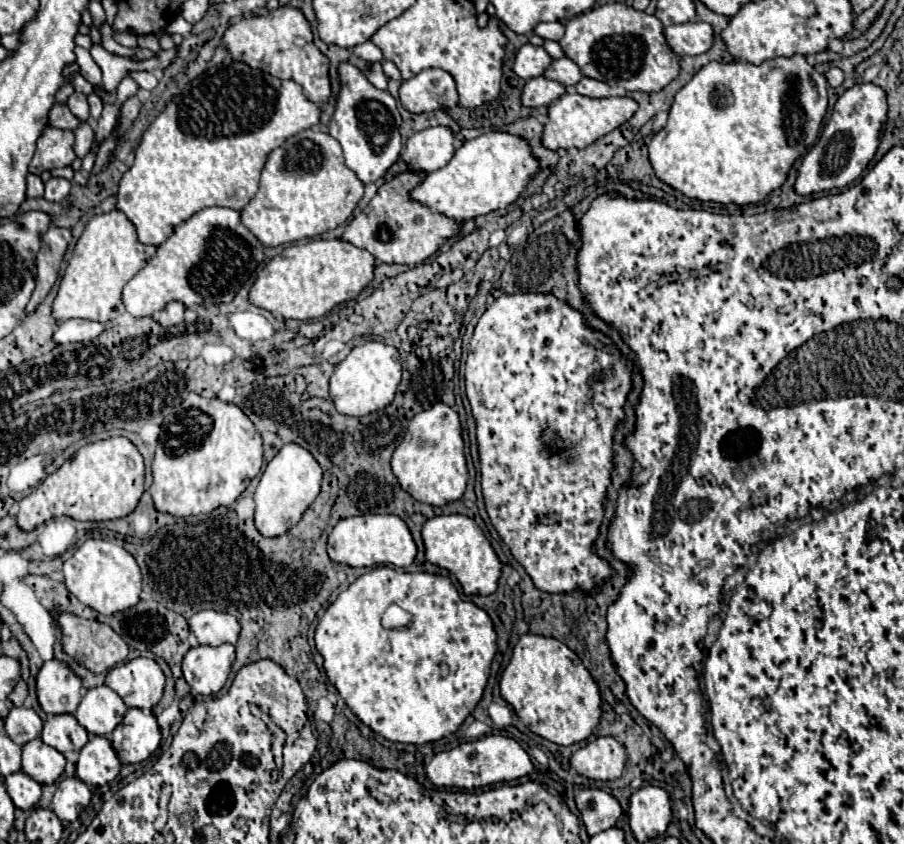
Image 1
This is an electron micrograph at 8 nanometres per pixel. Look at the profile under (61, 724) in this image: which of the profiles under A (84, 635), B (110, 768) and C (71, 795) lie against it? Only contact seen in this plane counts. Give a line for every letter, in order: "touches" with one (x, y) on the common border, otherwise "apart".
A: apart
B: touches (84, 744)
C: apart

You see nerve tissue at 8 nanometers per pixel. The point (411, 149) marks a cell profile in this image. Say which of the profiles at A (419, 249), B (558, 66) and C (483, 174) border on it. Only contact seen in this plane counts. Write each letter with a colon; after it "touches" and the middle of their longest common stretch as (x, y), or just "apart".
A: touches (418, 170)
B: apart
C: touches (446, 164)

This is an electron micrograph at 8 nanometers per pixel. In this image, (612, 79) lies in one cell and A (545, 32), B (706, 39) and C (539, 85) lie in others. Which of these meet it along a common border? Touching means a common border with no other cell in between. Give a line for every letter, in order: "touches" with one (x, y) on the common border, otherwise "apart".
A: touches (564, 32)
B: touches (669, 45)
C: apart

